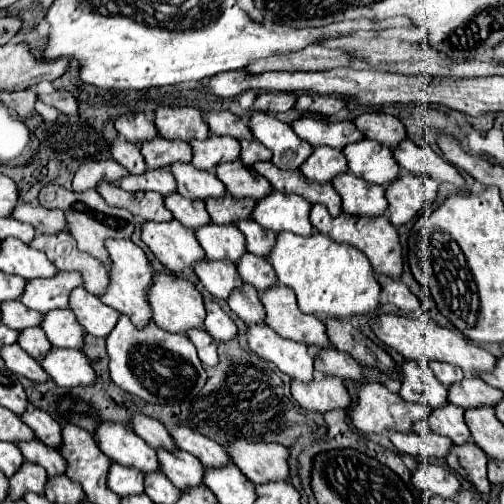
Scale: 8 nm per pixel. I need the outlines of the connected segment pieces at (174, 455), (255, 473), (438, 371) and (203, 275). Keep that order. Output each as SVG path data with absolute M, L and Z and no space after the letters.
M158 450L158 458L162 472L180 490L194 490L204 486L206 468L192 454L186 454L184 450L176 450L176 452Z
M240 440L232 442L228 454L240 472L254 484L290 480L290 450L286 446Z
M428 362L428 366L430 366L430 370L434 372L434 376L436 376L446 388L450 388L452 384L456 384L456 382L460 382L460 380L464 378L464 372L462 372L460 368L456 368L456 366L452 366L452 364Z
M204 260L196 266L196 276L202 286L218 300L226 300L234 290L242 288L242 278L232 262L210 262Z

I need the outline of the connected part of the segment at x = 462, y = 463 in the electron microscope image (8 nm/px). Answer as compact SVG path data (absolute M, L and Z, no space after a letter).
M468 442L466 446L454 446L446 458L448 466L460 472L466 480L474 484L480 494L490 494L492 484L488 482L488 456L474 444Z

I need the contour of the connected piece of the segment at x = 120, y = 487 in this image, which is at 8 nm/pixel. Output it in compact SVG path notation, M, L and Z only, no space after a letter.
M112 462L108 472L108 486L118 496L136 496L144 492L144 474L134 468L118 466L116 462Z

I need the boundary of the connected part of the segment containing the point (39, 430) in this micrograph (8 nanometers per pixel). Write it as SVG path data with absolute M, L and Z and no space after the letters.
M30 406L26 410L26 414L22 416L22 420L34 430L38 440L44 442L46 446L50 446L54 450L58 450L62 446L62 428L46 412Z

